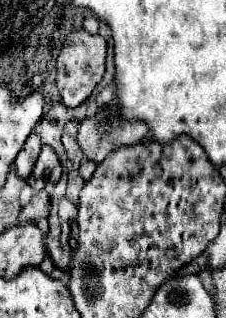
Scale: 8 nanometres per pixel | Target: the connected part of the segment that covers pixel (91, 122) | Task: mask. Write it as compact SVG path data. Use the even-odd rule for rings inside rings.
M111 104L83 120L77 130L77 144L95 164L121 146L131 146L147 136L147 124L125 122L119 118L119 106Z

